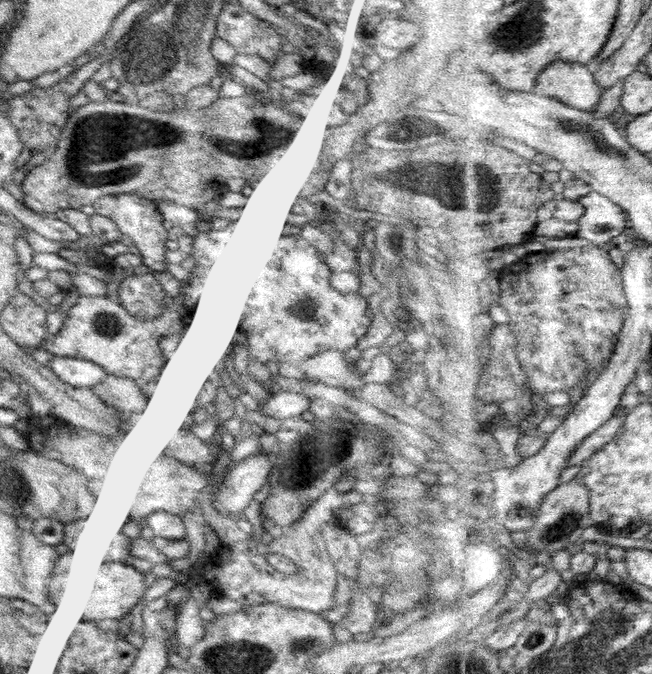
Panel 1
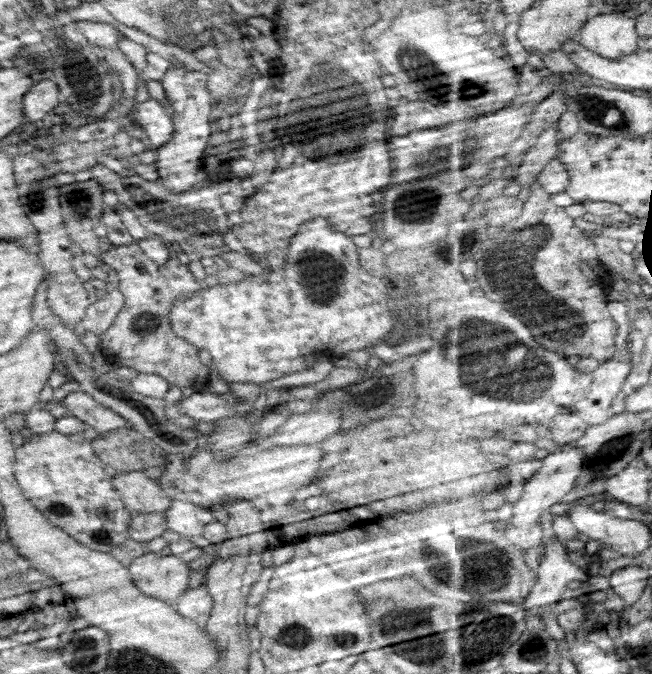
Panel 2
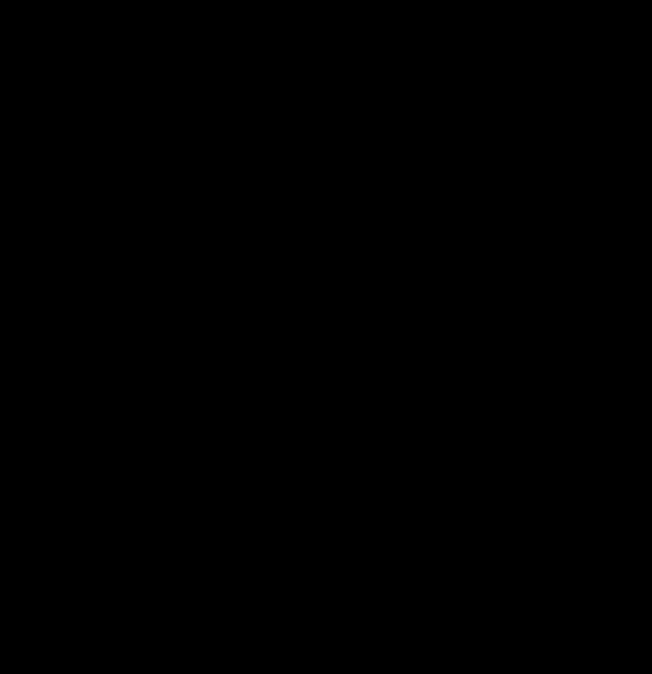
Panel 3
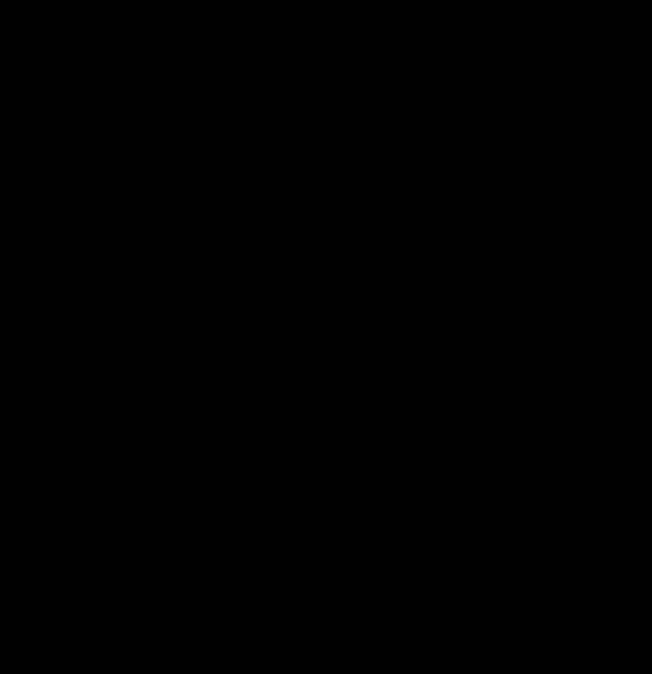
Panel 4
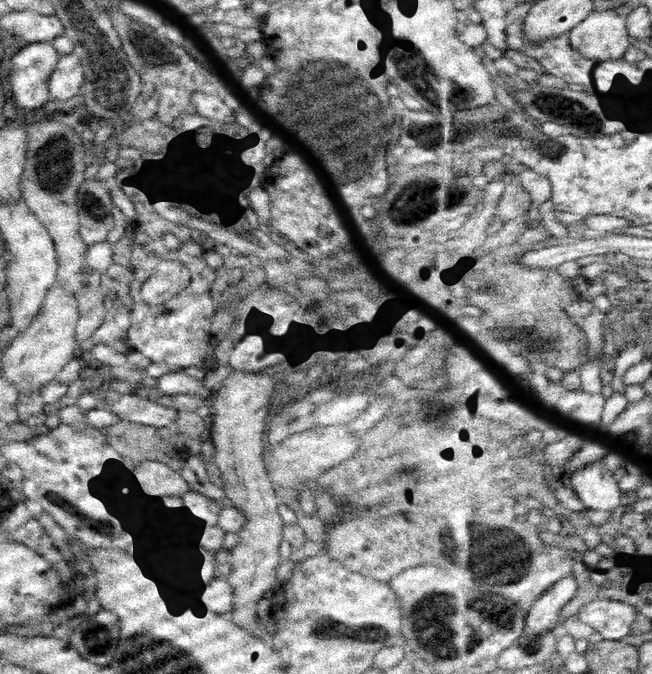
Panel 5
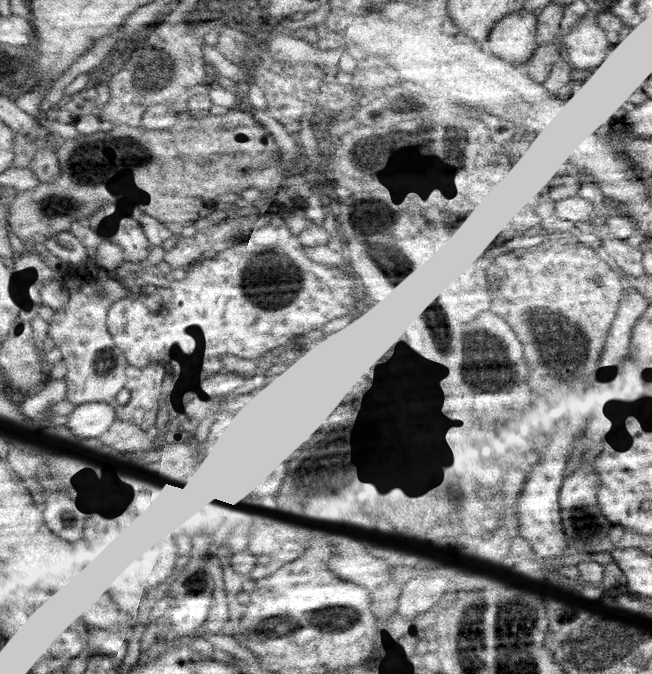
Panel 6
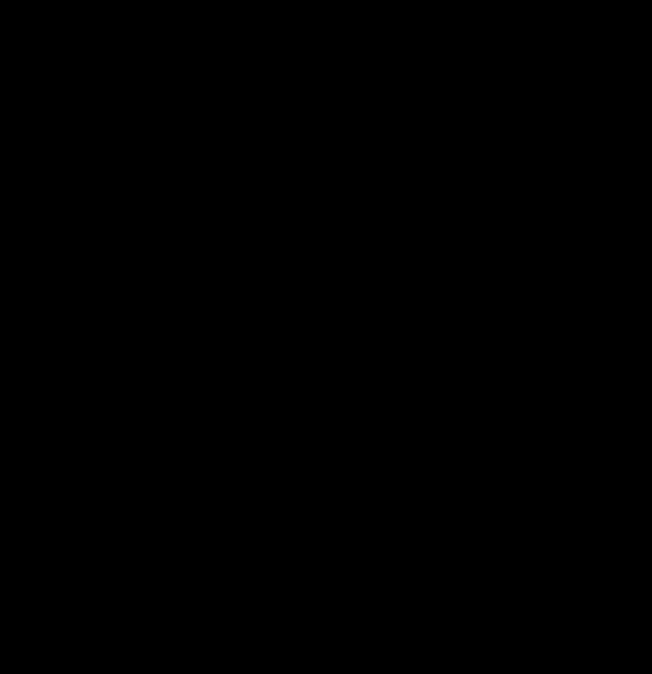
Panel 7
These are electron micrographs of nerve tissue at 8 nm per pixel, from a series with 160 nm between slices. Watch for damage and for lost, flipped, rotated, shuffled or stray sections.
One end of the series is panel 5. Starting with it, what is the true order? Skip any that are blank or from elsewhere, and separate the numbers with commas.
5, 2, 6, 1

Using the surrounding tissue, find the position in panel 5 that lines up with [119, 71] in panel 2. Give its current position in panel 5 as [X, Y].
[137, 52]

